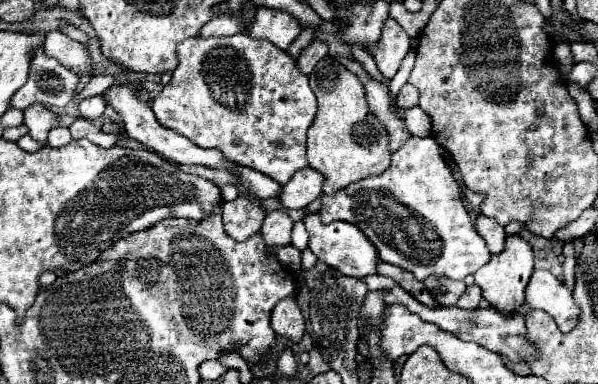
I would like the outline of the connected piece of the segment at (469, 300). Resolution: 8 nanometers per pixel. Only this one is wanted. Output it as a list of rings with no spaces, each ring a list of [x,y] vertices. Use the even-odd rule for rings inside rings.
[[[471,285],[471,287],[467,287],[467,291],[457,301],[457,307],[475,309],[475,307],[479,307],[479,303],[481,303],[481,289],[479,289],[479,285]]]

